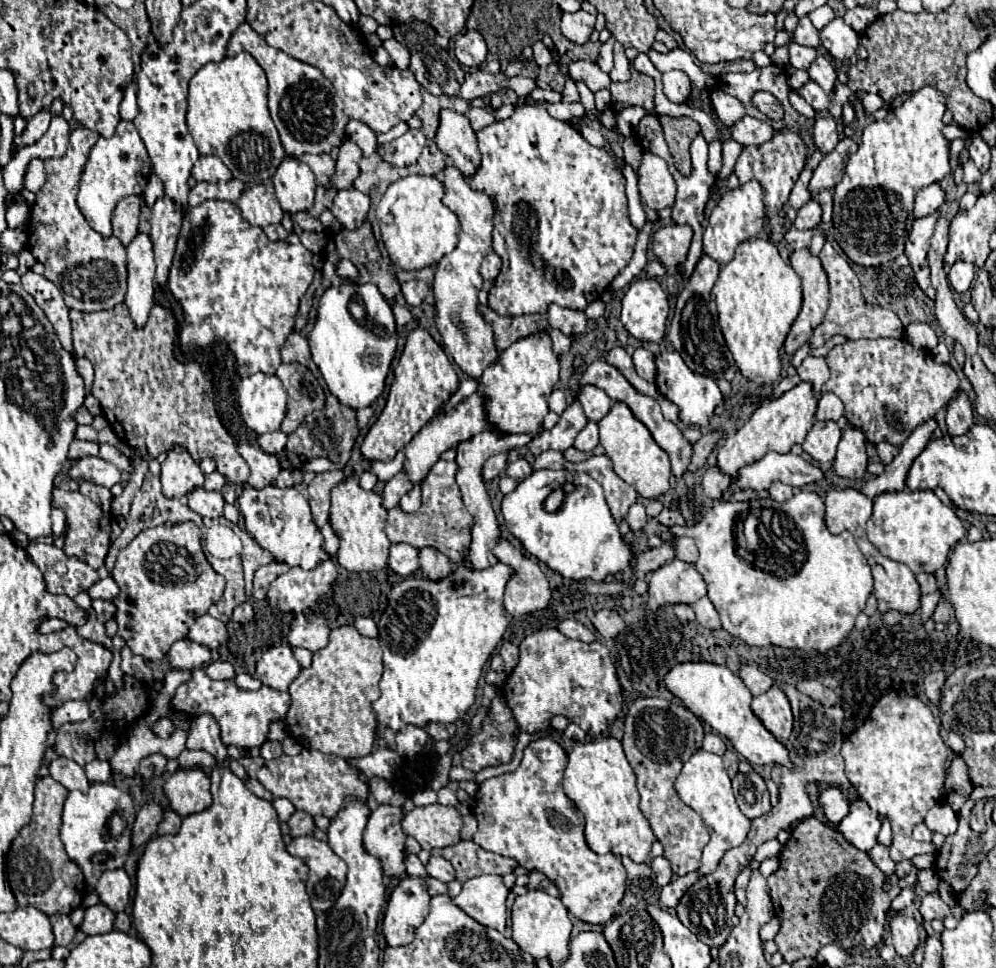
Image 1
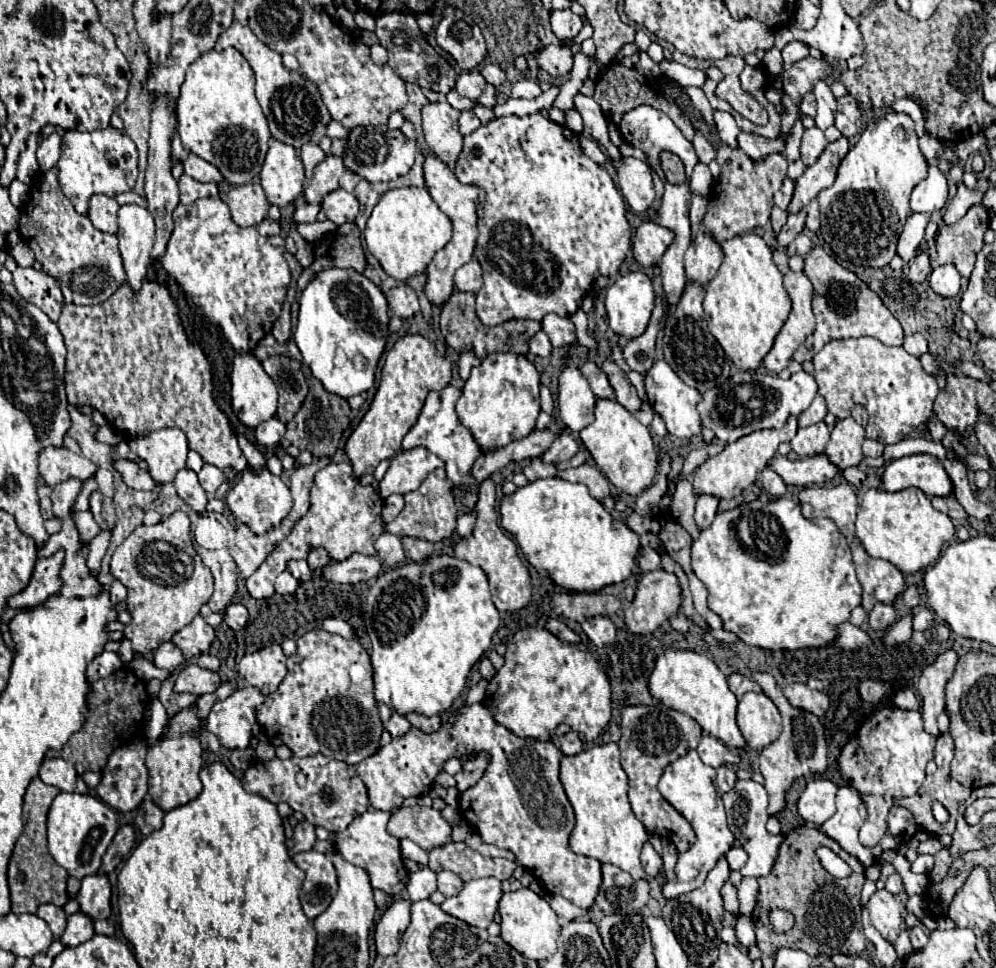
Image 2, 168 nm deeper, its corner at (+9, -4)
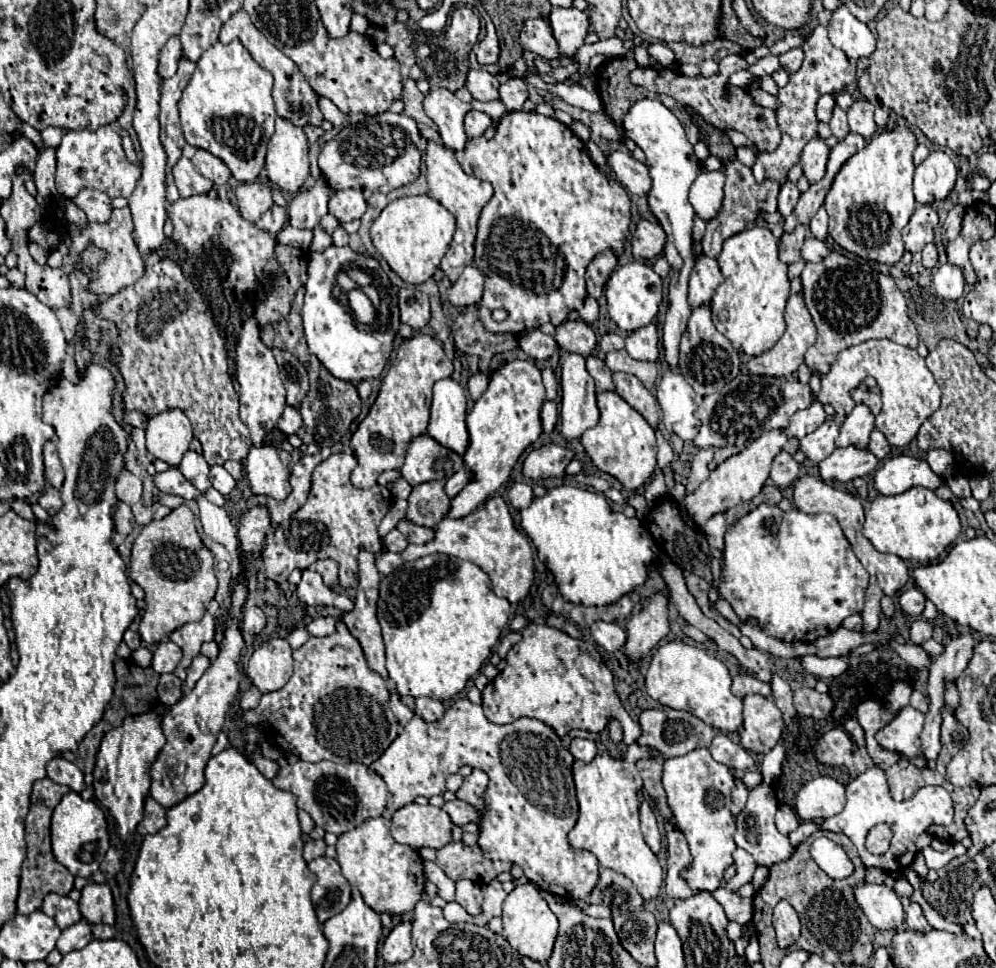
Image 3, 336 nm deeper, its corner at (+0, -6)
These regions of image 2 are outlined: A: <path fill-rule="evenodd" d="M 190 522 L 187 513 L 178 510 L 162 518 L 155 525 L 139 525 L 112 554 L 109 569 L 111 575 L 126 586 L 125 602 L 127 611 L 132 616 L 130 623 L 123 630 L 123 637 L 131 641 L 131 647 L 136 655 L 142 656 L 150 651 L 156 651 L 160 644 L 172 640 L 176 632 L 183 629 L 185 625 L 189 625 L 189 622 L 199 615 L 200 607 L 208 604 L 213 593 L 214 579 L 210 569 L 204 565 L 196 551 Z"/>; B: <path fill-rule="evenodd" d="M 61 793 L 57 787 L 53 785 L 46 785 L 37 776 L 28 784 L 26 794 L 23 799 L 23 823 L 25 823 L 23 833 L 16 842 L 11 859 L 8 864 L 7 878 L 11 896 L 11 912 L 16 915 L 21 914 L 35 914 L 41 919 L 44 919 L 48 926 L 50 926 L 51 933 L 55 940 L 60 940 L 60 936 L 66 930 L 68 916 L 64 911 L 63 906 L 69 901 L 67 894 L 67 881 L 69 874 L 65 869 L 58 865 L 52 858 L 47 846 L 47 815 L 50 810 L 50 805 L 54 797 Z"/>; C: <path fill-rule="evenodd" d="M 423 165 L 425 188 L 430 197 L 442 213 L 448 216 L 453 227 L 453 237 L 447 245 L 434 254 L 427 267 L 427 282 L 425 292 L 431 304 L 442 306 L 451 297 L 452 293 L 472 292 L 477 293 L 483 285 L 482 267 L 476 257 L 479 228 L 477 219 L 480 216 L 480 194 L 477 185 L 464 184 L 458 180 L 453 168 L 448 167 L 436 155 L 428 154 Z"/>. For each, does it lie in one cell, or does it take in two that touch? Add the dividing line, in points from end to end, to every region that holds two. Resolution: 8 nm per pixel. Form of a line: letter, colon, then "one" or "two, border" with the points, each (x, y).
A: one
B: two, border (62, 907), (51, 902), (43, 902), (36, 909), (35, 914)
C: two, border (475, 256), (462, 264), (453, 273), (453, 288), (455, 290)

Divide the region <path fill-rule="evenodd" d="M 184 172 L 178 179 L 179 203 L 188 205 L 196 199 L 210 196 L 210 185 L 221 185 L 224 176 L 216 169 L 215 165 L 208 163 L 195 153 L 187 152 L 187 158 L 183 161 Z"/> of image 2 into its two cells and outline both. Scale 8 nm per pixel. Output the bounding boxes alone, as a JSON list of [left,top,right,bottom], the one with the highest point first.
[[183,152,224,185],[177,173,210,205]]

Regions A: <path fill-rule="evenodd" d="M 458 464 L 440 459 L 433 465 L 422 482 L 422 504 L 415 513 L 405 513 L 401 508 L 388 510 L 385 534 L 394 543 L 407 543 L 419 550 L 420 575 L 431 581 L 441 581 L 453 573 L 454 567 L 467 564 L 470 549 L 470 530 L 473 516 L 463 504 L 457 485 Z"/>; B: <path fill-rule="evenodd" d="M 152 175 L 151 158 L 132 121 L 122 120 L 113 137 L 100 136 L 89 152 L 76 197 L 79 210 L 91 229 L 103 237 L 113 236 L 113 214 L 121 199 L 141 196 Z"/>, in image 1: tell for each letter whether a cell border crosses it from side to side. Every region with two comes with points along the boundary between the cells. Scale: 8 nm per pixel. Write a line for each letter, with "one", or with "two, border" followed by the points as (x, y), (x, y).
A: two, border (419, 550), (424, 546), (431, 546), (439, 550), (453, 567)
B: one

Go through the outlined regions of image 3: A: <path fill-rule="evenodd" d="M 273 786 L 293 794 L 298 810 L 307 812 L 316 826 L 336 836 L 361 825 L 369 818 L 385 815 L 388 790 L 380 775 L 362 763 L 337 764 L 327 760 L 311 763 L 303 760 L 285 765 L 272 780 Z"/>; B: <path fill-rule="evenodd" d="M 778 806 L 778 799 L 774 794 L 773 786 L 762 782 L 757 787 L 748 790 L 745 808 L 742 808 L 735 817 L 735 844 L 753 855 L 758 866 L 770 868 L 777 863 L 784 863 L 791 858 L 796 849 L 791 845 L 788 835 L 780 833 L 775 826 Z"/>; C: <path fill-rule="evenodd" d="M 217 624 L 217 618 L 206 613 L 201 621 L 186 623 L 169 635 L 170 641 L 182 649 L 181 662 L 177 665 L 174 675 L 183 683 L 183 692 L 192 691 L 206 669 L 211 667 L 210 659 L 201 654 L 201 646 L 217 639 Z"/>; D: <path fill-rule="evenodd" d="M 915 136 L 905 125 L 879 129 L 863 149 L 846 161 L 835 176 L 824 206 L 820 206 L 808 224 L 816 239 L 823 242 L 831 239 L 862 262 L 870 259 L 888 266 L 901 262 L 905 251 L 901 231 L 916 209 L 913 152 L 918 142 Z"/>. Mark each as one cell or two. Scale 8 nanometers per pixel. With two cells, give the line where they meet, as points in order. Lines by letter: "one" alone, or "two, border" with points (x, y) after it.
A: one
B: one
C: two, border (200, 654), (186, 668), (186, 676), (183, 682)
D: two, border (824, 205), (827, 213), (827, 235), (829, 238)

